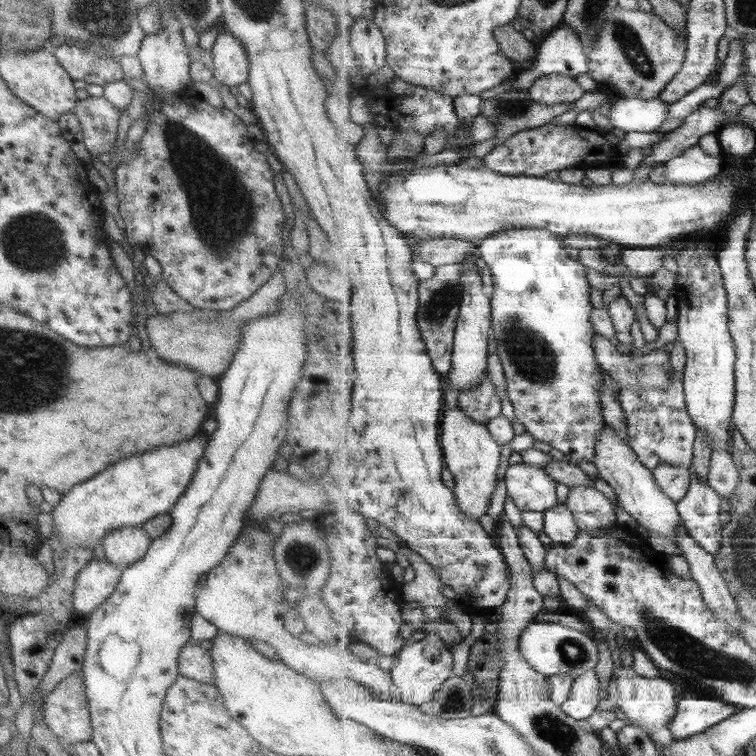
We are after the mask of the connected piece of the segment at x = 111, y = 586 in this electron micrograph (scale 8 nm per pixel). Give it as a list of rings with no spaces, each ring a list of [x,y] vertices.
[[[94,558],[76,576],[72,592],[74,610],[89,616],[116,590],[123,569],[108,559]]]

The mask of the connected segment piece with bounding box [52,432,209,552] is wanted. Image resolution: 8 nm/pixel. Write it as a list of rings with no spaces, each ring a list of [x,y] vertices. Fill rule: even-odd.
[[[196,434],[186,441],[177,441],[173,445],[156,447],[152,451],[142,451],[128,458],[124,458],[113,465],[106,467],[96,476],[74,486],[68,493],[63,494],[61,502],[52,510],[52,530],[66,545],[92,549],[94,552],[97,543],[114,529],[123,526],[141,526],[155,516],[169,513],[174,509],[180,496],[187,492],[190,480],[198,468],[198,460],[204,456],[204,448],[208,444],[208,434]]]

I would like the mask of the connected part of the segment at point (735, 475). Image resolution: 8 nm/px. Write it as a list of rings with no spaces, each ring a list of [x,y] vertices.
[[[716,449],[712,470],[710,470],[710,485],[720,495],[731,499],[734,492],[738,491],[740,481],[742,481],[742,476],[740,476],[740,468],[738,468],[733,452],[728,449]]]

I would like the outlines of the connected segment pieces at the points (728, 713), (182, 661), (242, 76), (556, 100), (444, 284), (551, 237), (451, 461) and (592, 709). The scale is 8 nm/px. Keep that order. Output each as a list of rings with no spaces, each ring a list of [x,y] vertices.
[[[688,696],[680,702],[670,730],[674,738],[688,739],[732,718],[740,709],[742,708],[728,701]]]
[[[188,642],[178,654],[179,674],[194,678],[198,682],[216,684],[214,663],[210,650],[199,644]]]
[[[220,31],[213,47],[213,84],[238,86],[248,80],[248,53],[242,43],[225,31]]]
[[[559,74],[540,78],[529,92],[536,101],[547,105],[574,103],[584,96],[577,78]]]
[[[464,262],[446,264],[436,268],[436,276],[430,280],[421,281],[421,307],[419,310],[420,328],[424,332],[424,340],[428,344],[429,354],[432,356],[435,368],[445,378],[454,369],[453,357],[455,354],[458,322],[464,301]]]
[[[538,227],[512,229],[511,231],[496,233],[480,243],[479,251],[488,264],[487,273],[492,294],[492,307],[494,307],[494,312],[492,312],[494,323],[493,334],[498,339],[498,352],[503,360],[509,381],[508,393],[515,408],[516,418],[526,427],[527,432],[533,435],[534,439],[547,443],[552,448],[557,448],[565,454],[569,454],[572,458],[571,462],[574,462],[574,464],[582,462],[582,460],[596,462],[598,440],[604,433],[604,430],[607,430],[608,425],[606,425],[606,414],[604,414],[601,404],[601,389],[604,385],[602,383],[602,376],[598,372],[598,366],[600,367],[600,364],[597,358],[598,350],[596,350],[596,335],[600,334],[598,333],[596,324],[594,324],[594,320],[592,320],[594,304],[592,304],[592,296],[590,296],[592,282],[590,282],[589,268],[580,259],[574,259],[568,254],[562,237],[554,234],[552,231]]]
[[[446,408],[443,415],[442,443],[444,454],[447,458],[447,468],[456,477],[456,495],[459,506],[468,516],[479,519],[489,514],[491,501],[493,500],[498,482],[498,470],[502,464],[502,446],[496,442],[495,436],[489,430],[489,426],[473,420],[466,411]]]
[[[598,669],[588,670],[575,679],[570,698],[562,705],[564,712],[576,720],[589,719],[598,709],[602,700],[602,680]]]

